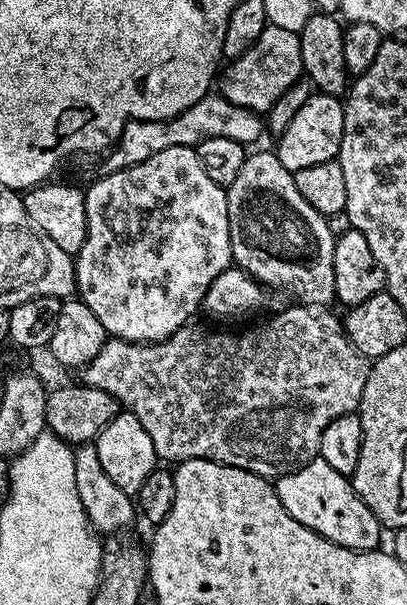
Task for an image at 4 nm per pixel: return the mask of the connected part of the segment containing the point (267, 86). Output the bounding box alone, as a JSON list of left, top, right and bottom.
[221,25,304,113]

